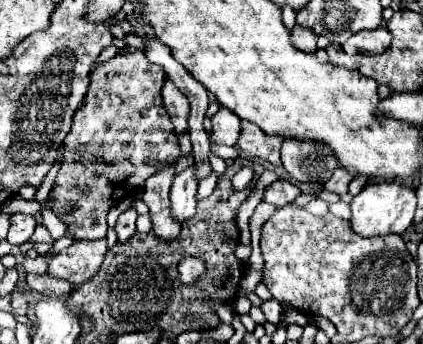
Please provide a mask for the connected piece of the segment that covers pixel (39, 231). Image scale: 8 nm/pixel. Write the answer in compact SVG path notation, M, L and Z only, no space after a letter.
M36 224L35 232L30 238L29 242L31 243L38 243L38 242L43 242L43 243L52 243L52 237L50 232L46 229L46 227L43 224Z

